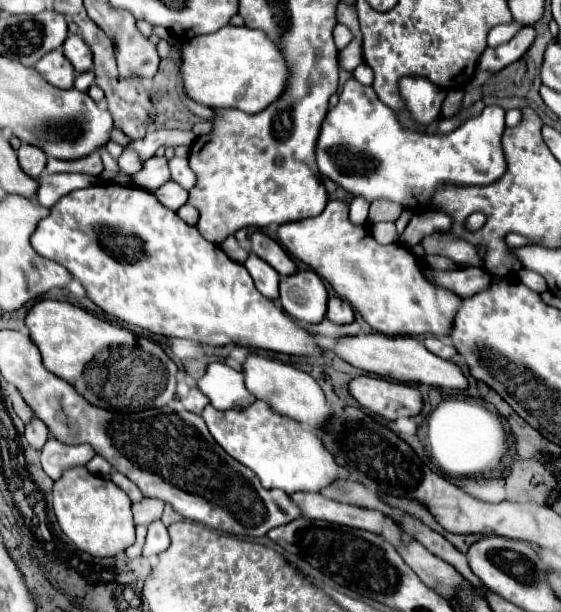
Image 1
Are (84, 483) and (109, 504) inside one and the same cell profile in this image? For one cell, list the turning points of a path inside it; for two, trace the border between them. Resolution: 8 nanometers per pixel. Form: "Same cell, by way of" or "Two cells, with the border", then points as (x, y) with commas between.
Same cell, by way of (92, 503)

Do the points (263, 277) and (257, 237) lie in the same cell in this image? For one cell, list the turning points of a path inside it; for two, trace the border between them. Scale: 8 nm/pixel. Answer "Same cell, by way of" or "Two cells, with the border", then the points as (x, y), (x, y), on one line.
Two cells, with the border (249, 253), (254, 253), (258, 258), (267, 262), (276, 270), (280, 278)

